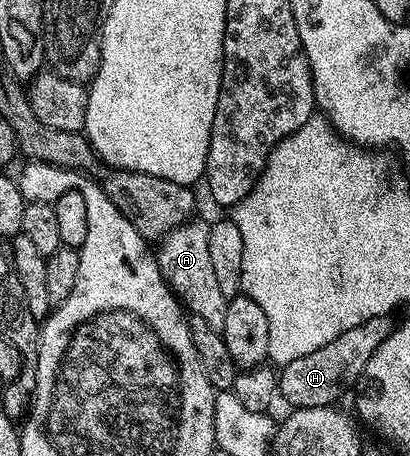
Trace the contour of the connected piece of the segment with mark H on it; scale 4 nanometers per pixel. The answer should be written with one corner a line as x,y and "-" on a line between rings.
390,316
365,319
365,323
357,323
345,335
337,335
333,343
325,343
325,347
317,347
313,355
301,355
301,359
293,359
293,363
282,366
278,370
277,393
288,401
288,406
296,409
305,407
321,407
322,405
335,405
338,397
346,389
356,388
359,376
364,373
369,358
385,339
389,339
393,328

